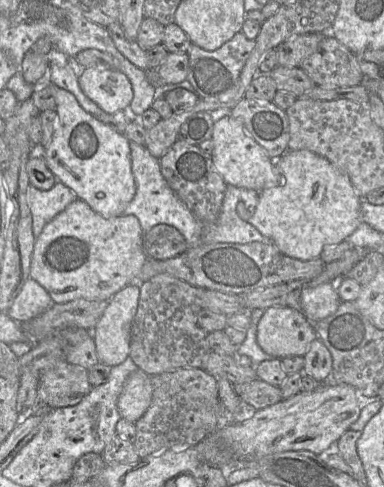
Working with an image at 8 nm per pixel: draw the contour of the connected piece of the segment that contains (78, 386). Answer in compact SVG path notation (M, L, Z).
M60 361L39 377L38 397L49 409L56 409L77 405L91 389L87 370Z

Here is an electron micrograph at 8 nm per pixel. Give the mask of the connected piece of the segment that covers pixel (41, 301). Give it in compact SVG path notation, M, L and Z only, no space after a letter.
M29 278L6 314L17 323L24 323L43 314L53 304L48 292Z

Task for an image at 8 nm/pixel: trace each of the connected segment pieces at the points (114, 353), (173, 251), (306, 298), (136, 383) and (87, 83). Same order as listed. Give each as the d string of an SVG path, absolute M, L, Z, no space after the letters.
M129 285L110 299L92 331L99 363L112 368L128 358L139 296L139 287Z
M159 224L144 234L144 252L148 258L167 260L183 254L187 249L185 238L175 227Z
M336 282L305 287L300 296L301 311L311 323L316 323L333 314L340 303Z
M139 368L128 377L117 403L121 418L135 424L144 415L152 401L151 378Z
M86 68L78 80L84 94L109 114L124 111L133 99L131 82L119 70Z

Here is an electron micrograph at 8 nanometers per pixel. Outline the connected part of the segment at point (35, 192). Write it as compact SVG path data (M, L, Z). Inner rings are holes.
M59 180L48 191L42 191L29 185L28 203L32 214L32 230L35 239L42 233L44 227L78 197L75 192Z

